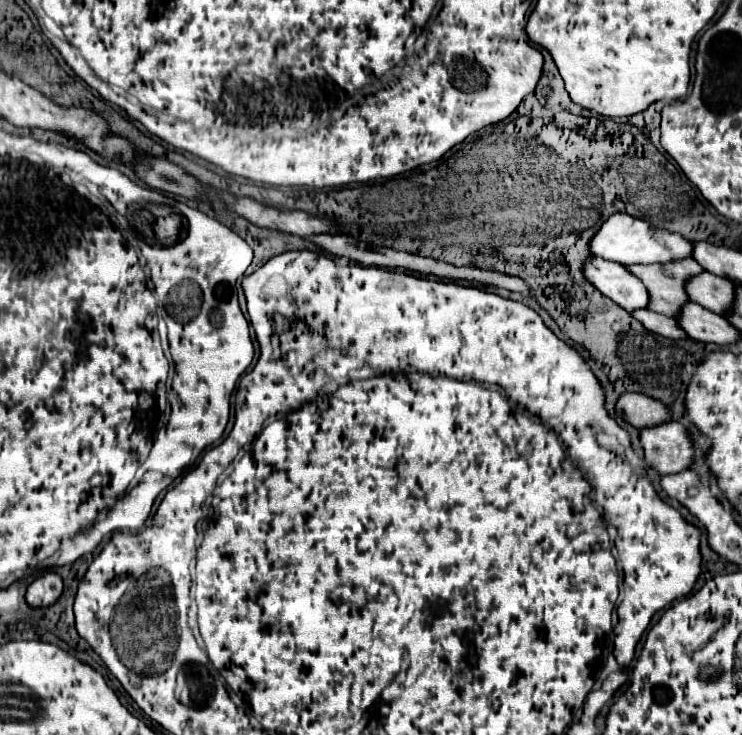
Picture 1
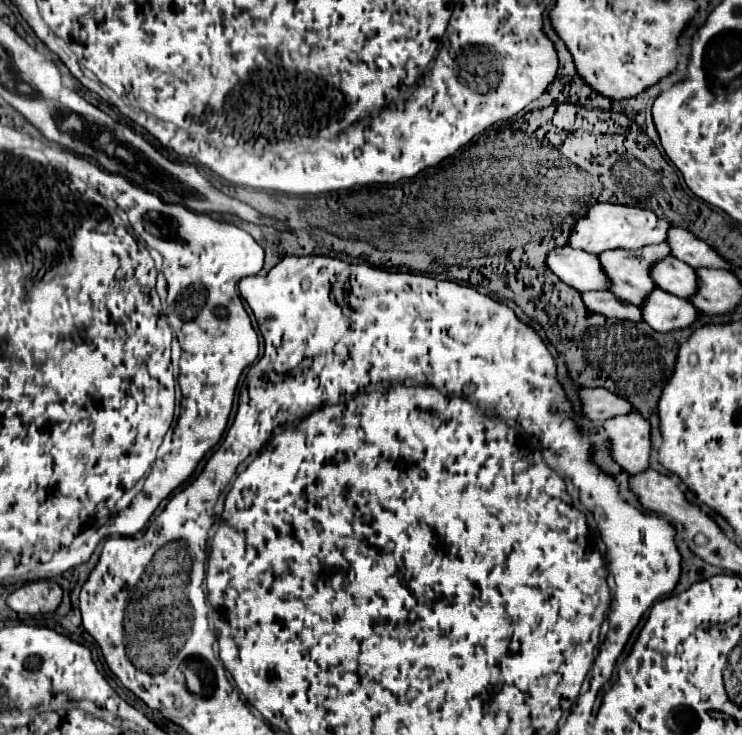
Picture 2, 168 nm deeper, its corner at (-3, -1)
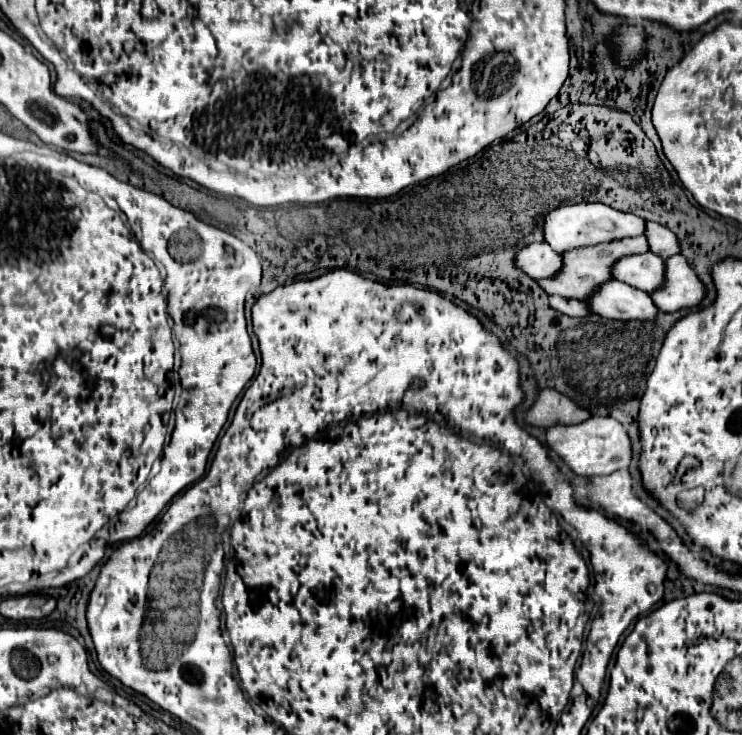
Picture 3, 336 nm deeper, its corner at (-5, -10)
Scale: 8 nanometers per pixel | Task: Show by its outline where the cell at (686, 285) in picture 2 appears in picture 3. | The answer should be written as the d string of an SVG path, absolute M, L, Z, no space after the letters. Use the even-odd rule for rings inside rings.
M652 251L640 253L640 255L626 255L612 263L610 269L612 277L618 281L624 281L640 291L654 291L664 283L664 261L658 255L652 255Z

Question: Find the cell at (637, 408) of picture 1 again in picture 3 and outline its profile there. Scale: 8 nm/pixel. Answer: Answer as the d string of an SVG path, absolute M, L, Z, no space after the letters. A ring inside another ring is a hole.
M542 389L534 405L526 411L524 421L534 427L552 427L552 425L572 425L588 419L590 413L584 407L578 407L572 399L558 393L556 389Z

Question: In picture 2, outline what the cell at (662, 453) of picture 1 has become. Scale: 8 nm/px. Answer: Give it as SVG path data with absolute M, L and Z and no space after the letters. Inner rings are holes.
M628 414L606 420L604 434L612 440L614 460L630 474L640 474L650 468L652 432L650 422L642 414Z

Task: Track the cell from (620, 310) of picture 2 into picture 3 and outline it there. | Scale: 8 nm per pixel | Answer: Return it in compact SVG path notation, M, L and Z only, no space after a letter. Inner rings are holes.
M548 295L548 303L554 311L560 311L564 315L570 317L584 317L588 315L588 311L584 311L584 303L580 303L578 299L566 299L560 295Z

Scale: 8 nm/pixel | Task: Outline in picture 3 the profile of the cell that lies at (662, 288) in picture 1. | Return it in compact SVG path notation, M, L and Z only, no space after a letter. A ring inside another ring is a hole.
M626 237L626 239L614 239L608 243L600 243L594 247L576 247L570 251L562 253L562 267L556 275L548 279L536 279L536 283L546 291L546 293L556 293L562 297L576 297L582 299L596 287L596 283L604 283L604 279L612 279L608 267L612 265L612 259L618 259L620 255L634 255L640 251L648 251L648 241L642 237Z

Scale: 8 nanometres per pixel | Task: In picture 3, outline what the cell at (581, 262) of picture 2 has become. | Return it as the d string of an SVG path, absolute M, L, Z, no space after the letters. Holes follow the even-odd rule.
M530 243L516 251L514 265L532 279L544 279L560 269L560 253L552 251L548 243Z

